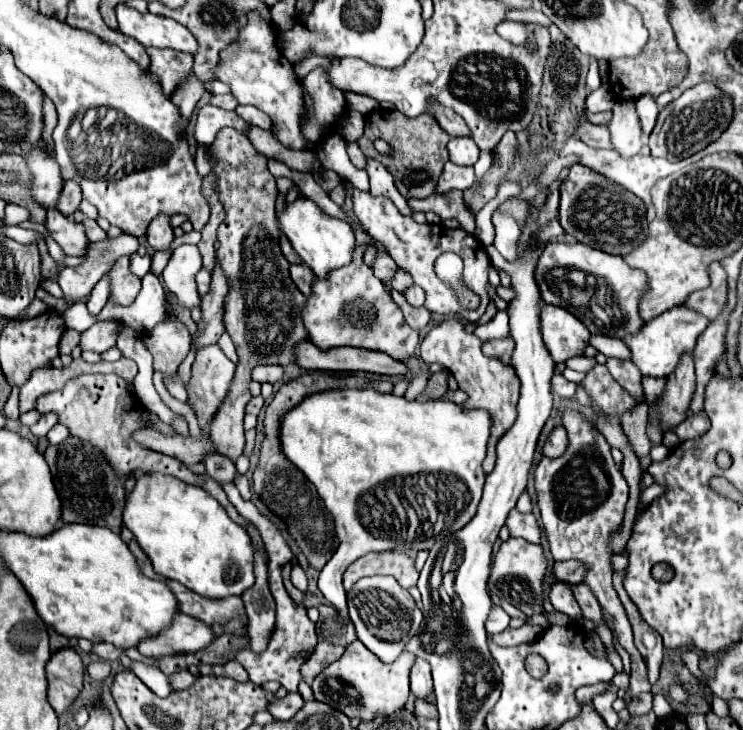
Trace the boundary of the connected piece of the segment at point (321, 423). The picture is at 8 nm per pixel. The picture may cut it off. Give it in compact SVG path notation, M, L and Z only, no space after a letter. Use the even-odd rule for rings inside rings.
M374 388L316 392L282 416L280 448L284 456L316 486L336 524L340 546L320 572L318 588L340 614L346 614L342 574L348 564L374 550L430 550L436 540L458 532L472 520L486 480L482 460L486 456L488 436L490 416L486 410L466 410L450 400L406 400L404 396L382 394ZM408 510L416 512L418 518L412 538L408 532Z

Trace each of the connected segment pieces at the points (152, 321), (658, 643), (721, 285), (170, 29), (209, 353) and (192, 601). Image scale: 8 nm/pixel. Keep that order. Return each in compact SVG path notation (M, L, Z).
M148 272L142 278L142 290L132 306L122 306L116 304L114 300L108 300L108 320L120 320L136 328L138 332L140 330L148 332L166 318L176 318L176 316L166 302L162 282L152 272Z
M616 572L616 574L612 576L612 584L614 584L616 592L618 592L618 598L622 600L624 610L628 612L628 620L634 633L636 648L640 650L642 658L646 660L648 680L650 680L650 684L654 684L654 682L658 680L664 644L662 644L662 640L660 640L660 634L658 634L656 630L652 630L648 624L644 624L644 620L640 618L636 606L632 604L632 600L628 598L628 594L626 594L626 590L624 590L624 586L622 586L622 576L624 576L624 572Z
M712 262L708 266L708 276L710 276L710 286L692 292L682 302L682 306L700 312L708 320L714 320L726 304L726 272L718 262Z
M126 4L116 6L116 16L120 24L120 32L138 40L142 46L154 48L174 48L180 52L194 54L198 48L192 32L180 22L156 14L142 14Z
M218 344L206 346L196 352L192 378L188 382L188 404L196 410L200 428L208 428L212 416L226 398L234 368L236 366L232 364L232 360L228 360Z
M168 580L168 588L172 590L174 598L178 600L178 610L182 614L194 616L202 620L204 624L226 624L230 618L240 616L244 612L244 604L240 596L228 596L220 600L212 600L206 596L200 596L188 588L184 588L180 582Z

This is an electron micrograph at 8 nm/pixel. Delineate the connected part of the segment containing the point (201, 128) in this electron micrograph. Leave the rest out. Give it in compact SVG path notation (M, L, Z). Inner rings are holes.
M206 104L200 108L198 118L196 118L196 126L194 126L194 140L198 144L212 144L218 130L224 126L232 126L236 130L246 132L246 122L240 120L240 116L236 116L236 112L228 112L222 108L216 108L212 104Z

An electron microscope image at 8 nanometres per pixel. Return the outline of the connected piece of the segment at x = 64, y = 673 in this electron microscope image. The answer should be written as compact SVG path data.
M62 648L54 652L46 666L48 676L48 700L56 714L70 708L82 690L84 664L74 648Z

